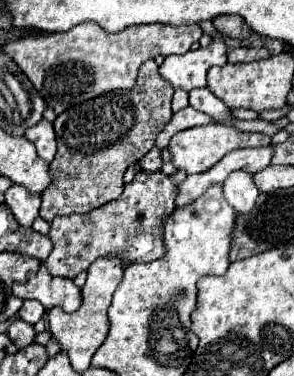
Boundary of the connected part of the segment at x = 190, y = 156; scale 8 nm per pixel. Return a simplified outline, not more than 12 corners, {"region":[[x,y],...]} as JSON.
{"region":[[217,122],[177,132],[171,162],[205,172],[227,152],[269,146],[259,132]]}

